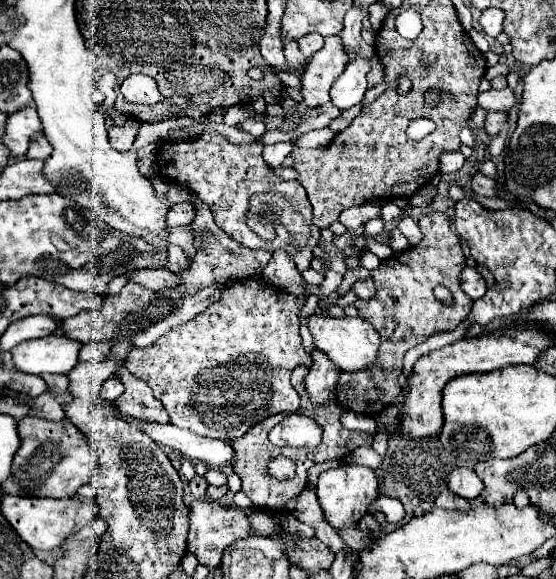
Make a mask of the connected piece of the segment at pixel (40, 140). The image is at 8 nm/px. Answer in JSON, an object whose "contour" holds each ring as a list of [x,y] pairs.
{"contour":[[[38,132],[38,134],[34,134],[32,140],[30,140],[30,150],[28,150],[26,158],[40,158],[40,160],[46,160],[46,158],[50,156],[50,152],[52,152],[52,146],[48,144],[46,136],[44,136],[42,132]]]}

